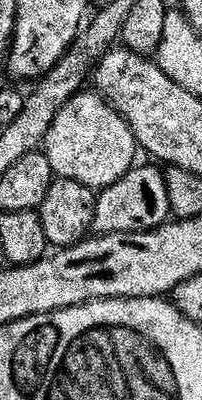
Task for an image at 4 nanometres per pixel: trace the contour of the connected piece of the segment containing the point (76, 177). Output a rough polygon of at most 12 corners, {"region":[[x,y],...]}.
{"region":[[80,91],[44,151],[57,179],[101,190],[140,149],[121,114]]}

